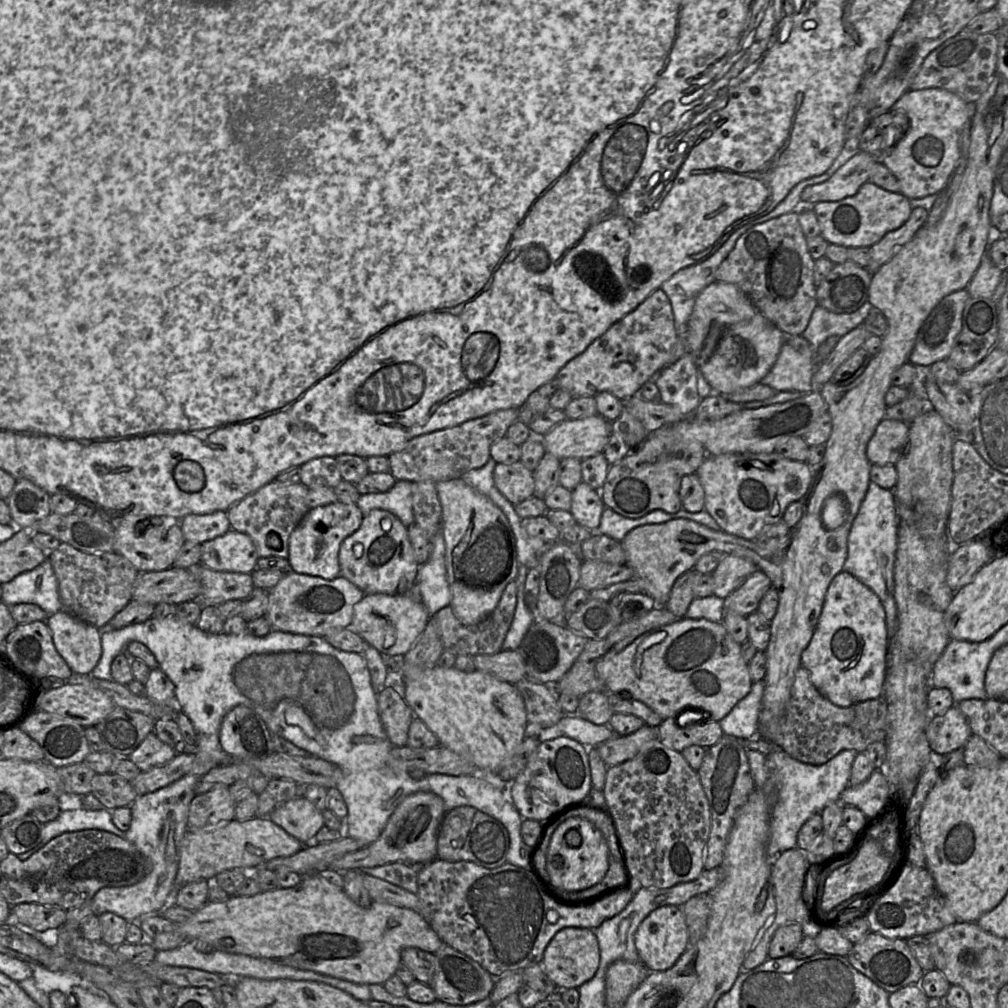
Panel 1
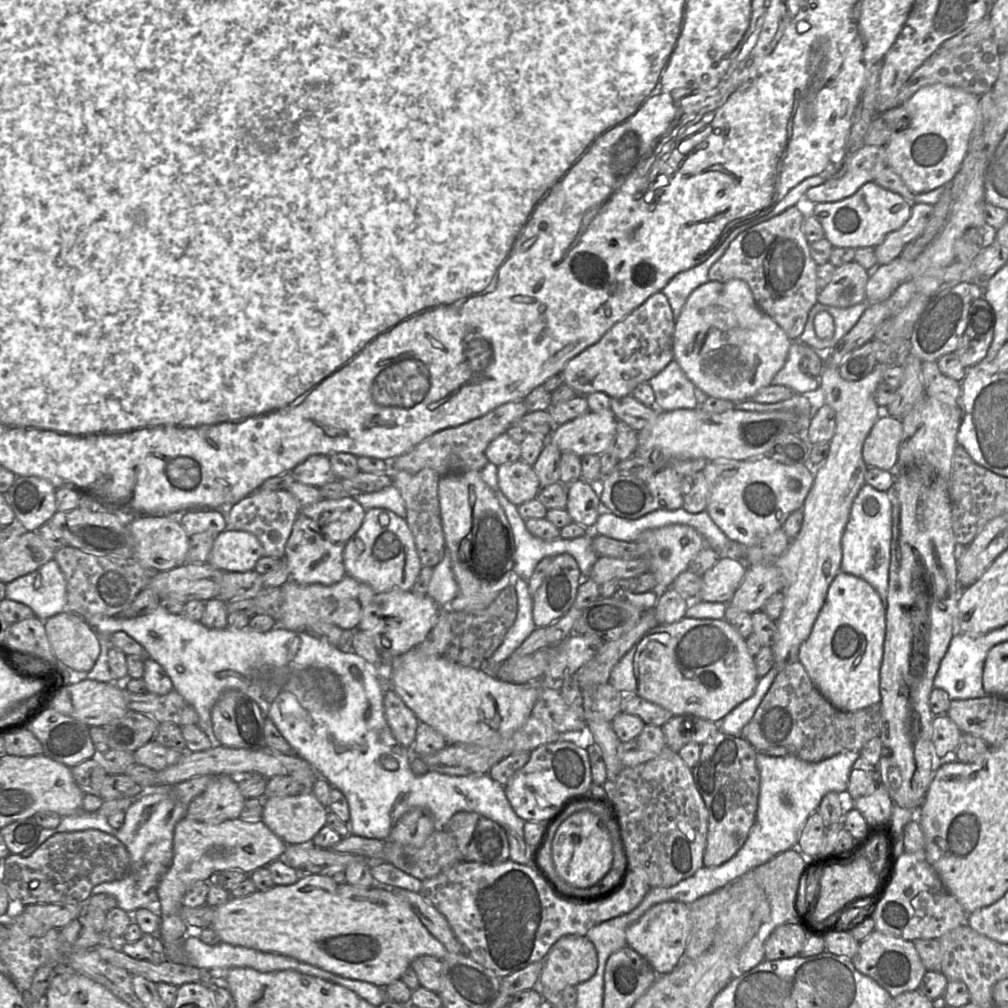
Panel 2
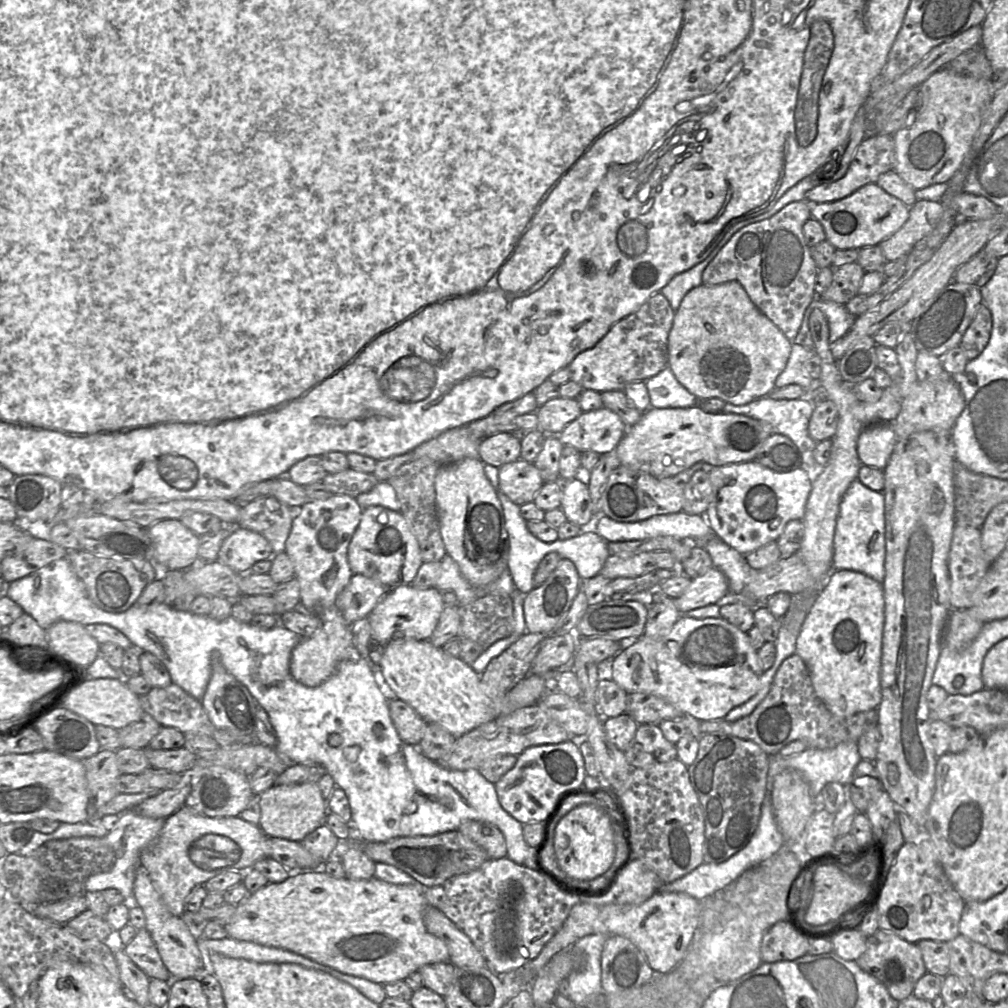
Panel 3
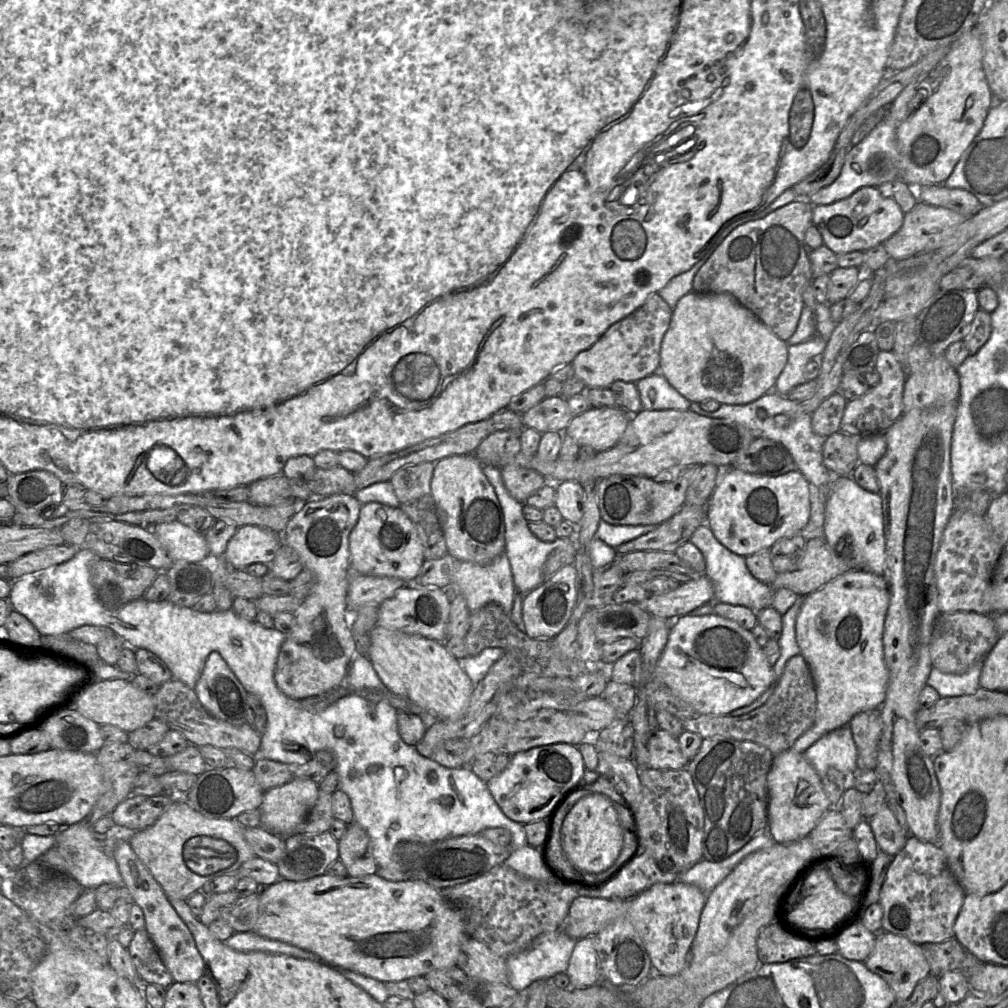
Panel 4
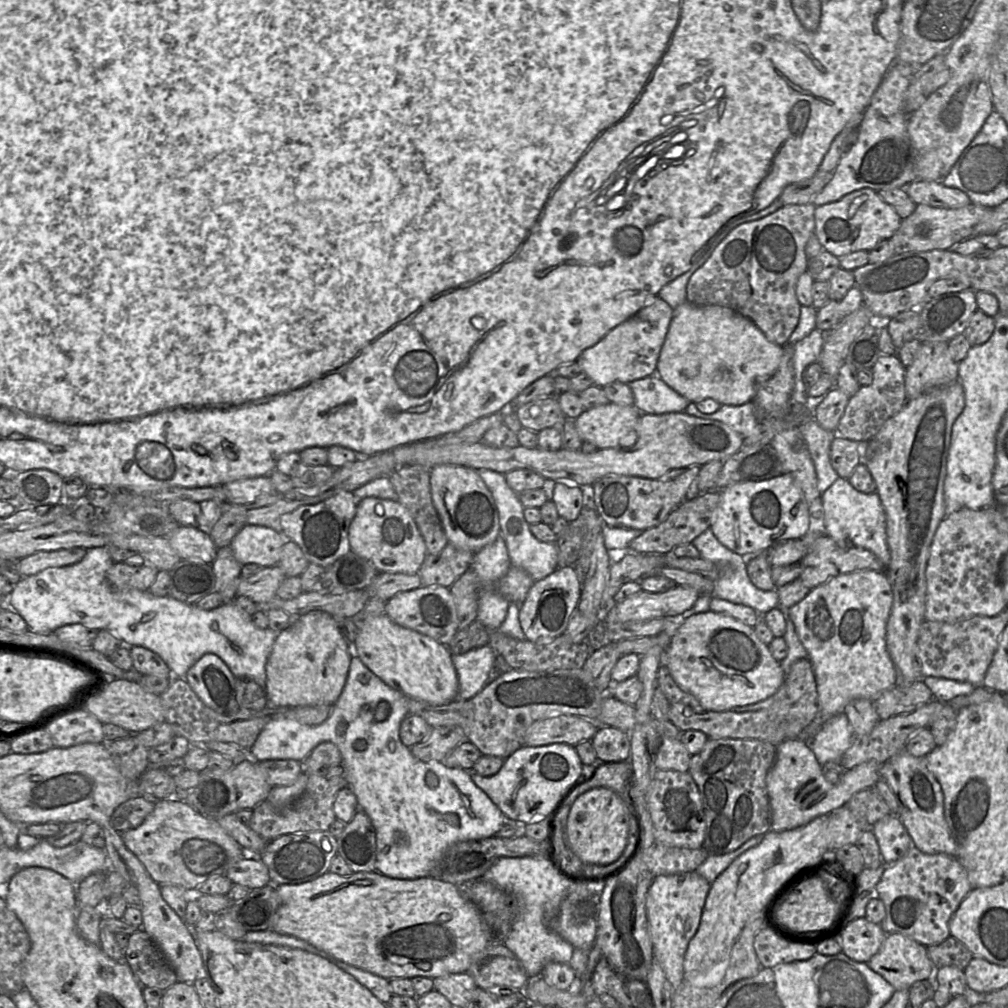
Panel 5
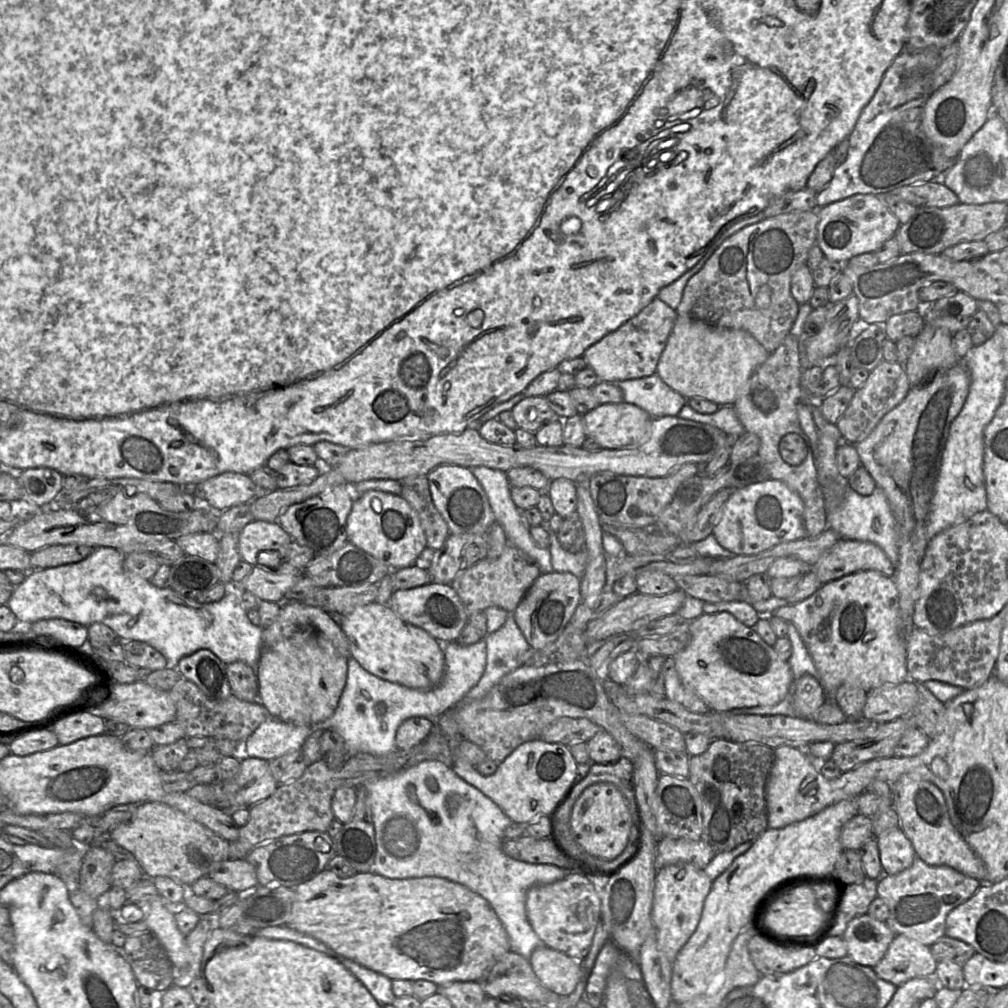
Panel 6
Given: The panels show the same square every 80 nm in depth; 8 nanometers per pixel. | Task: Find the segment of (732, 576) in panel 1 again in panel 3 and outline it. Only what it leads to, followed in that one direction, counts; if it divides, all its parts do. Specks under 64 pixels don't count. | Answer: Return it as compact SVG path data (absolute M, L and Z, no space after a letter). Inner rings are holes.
M712 567L706 573L691 578L688 588L678 597L674 604L680 613L700 608L709 604L728 600L729 585L726 576L719 569Z

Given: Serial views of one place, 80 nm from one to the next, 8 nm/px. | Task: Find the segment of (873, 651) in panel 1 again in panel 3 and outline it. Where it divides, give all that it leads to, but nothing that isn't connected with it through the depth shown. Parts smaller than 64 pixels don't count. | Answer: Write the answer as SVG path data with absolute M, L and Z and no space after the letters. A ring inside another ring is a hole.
M834 570L830 574L798 633L796 654L808 668L816 695L832 714L846 718L877 709L881 703L880 673L884 622L883 583L854 570Z

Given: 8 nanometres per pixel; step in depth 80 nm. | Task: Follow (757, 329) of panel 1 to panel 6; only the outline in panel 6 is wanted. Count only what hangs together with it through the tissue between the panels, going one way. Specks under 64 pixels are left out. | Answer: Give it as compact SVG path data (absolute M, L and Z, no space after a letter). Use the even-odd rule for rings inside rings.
M677 316L656 374L686 399L700 397L720 407L733 406L740 390L769 355L746 331L717 328L699 320Z

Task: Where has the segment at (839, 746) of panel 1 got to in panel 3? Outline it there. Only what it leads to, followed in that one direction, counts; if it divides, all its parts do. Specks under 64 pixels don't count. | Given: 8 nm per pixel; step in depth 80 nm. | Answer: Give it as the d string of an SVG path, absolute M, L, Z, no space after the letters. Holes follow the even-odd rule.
M793 654L782 662L774 676L768 694L752 713L736 721L703 720L700 721L700 730L702 734L727 734L752 741L768 755L776 755L784 746L796 740L803 742L807 748L814 749L830 749L843 742L857 742L859 737L874 725L878 725L877 709L860 712L846 718L832 714L816 695L805 662L798 654Z

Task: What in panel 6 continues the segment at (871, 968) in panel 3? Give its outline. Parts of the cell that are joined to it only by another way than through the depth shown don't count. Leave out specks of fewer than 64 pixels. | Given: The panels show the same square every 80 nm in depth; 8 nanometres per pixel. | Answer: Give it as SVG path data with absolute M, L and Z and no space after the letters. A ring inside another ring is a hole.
M896 934L884 957L873 967L875 973L896 987L918 977L933 977L937 961L930 946Z

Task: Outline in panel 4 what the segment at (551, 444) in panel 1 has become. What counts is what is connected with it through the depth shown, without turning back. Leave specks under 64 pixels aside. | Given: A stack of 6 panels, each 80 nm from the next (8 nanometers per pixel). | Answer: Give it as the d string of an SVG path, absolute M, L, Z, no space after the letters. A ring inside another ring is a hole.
M592 407L575 415L568 424L566 433L580 446L589 445L597 452L614 447L623 436L631 416L621 407Z

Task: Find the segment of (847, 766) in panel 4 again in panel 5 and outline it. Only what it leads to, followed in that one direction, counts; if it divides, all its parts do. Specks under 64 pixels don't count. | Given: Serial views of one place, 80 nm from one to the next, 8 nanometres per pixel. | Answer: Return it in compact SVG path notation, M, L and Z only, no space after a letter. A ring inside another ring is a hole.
M843 712L833 716L823 724L821 729L811 740L806 741L809 742L809 747L812 749L820 765L831 761L841 763L842 756L853 741L853 732L847 715Z

